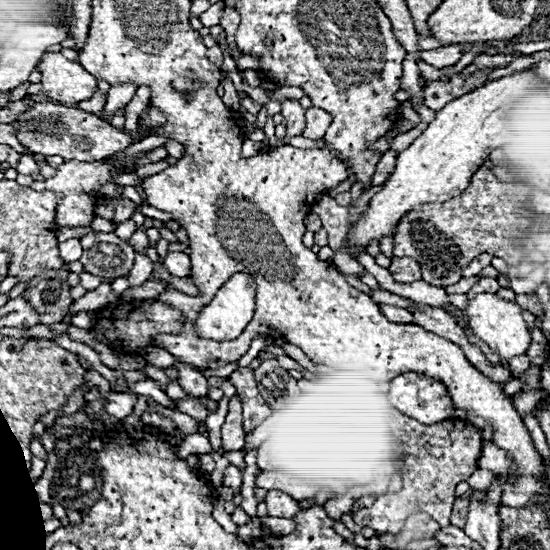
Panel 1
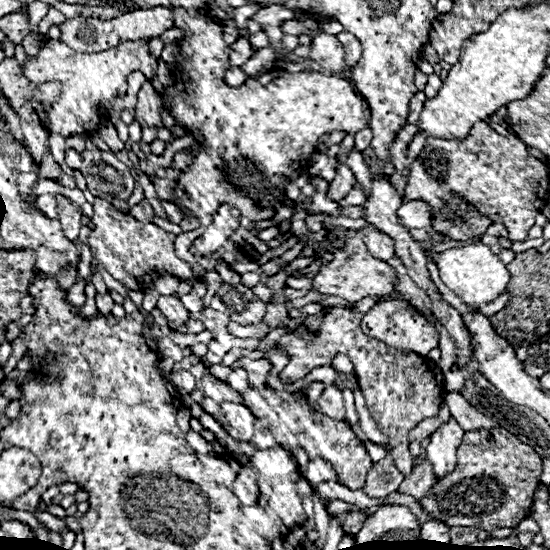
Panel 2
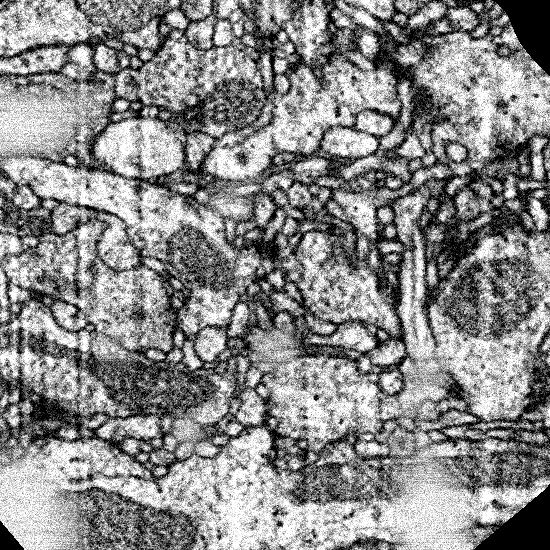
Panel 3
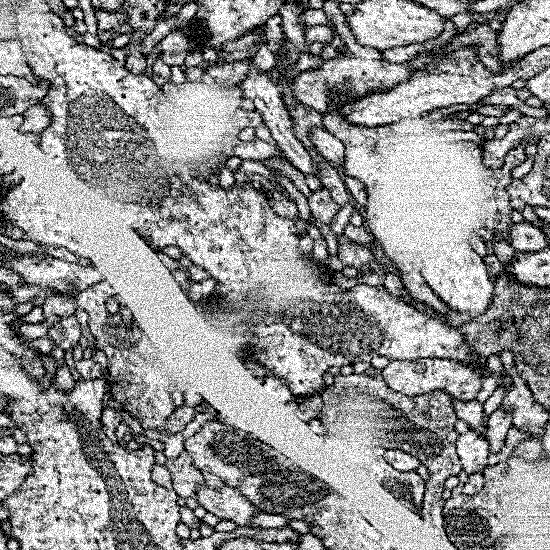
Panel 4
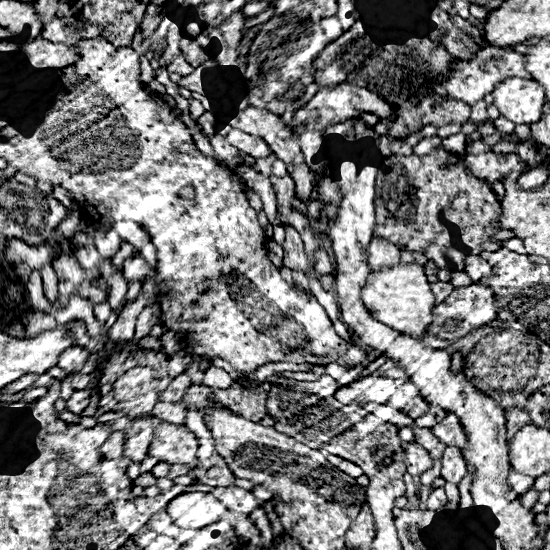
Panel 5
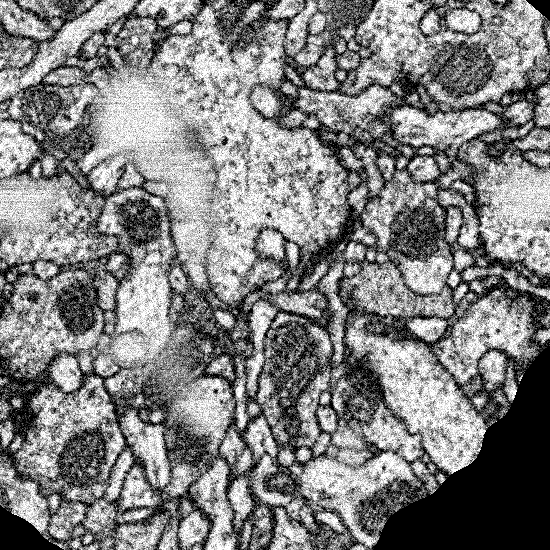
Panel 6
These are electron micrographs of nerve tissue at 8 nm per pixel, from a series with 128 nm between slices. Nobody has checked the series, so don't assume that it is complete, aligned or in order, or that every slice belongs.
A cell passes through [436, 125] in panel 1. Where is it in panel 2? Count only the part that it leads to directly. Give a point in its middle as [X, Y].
[498, 67]

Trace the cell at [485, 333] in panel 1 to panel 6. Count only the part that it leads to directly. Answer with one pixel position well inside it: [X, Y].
[139, 221]

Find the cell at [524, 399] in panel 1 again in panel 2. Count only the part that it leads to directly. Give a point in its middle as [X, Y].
[454, 380]

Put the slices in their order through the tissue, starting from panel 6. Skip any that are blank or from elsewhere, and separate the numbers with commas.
6, 5, 4, 3, 2, 1

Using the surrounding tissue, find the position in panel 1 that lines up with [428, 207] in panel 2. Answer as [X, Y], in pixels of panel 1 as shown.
[419, 257]

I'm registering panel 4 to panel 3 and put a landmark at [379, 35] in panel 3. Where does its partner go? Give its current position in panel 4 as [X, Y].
[350, 35]

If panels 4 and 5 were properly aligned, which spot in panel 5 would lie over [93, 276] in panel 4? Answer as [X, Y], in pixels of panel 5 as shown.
[61, 213]

